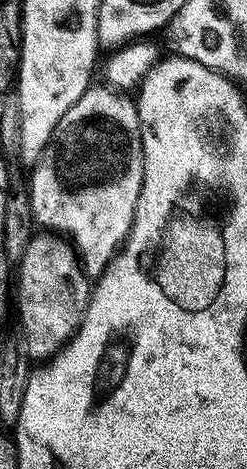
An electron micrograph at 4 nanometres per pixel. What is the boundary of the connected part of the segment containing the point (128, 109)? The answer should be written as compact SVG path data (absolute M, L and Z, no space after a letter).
M104 84L96 85L86 89L83 96L67 111L67 115L63 115L63 119L59 119L51 142L55 147L55 151L52 151L53 155L63 157L67 161L67 173L63 177L59 177L59 183L67 185L65 193L73 195L71 199L65 201L65 205L61 205L57 209L51 225L58 234L66 235L75 242L84 272L88 276L90 273L90 278L93 279L100 277L101 272L108 267L118 249L124 245L125 237L133 226L133 216L139 199L143 172L142 162L135 159L135 154L139 149L139 122L136 104L130 98L128 101L125 98L128 96L112 87L106 87Z

